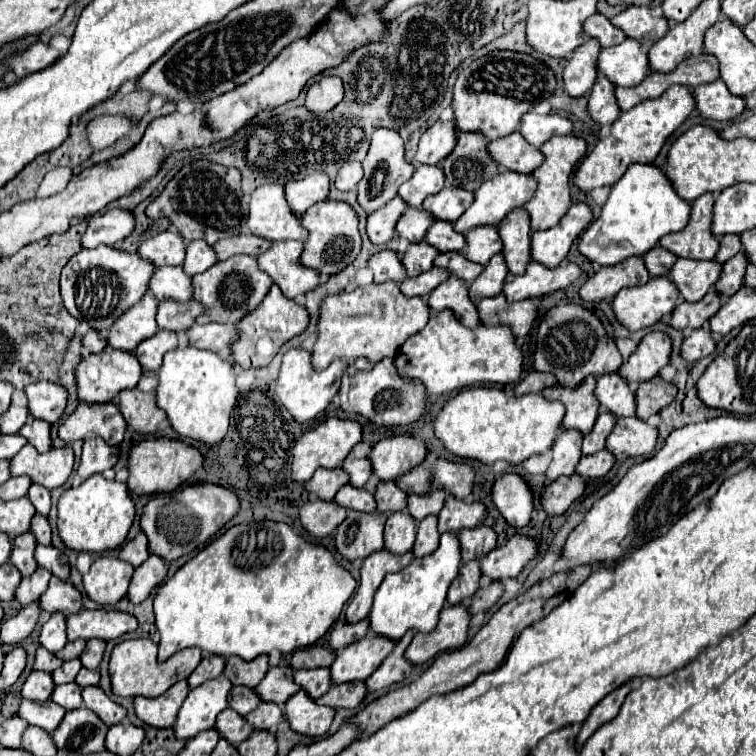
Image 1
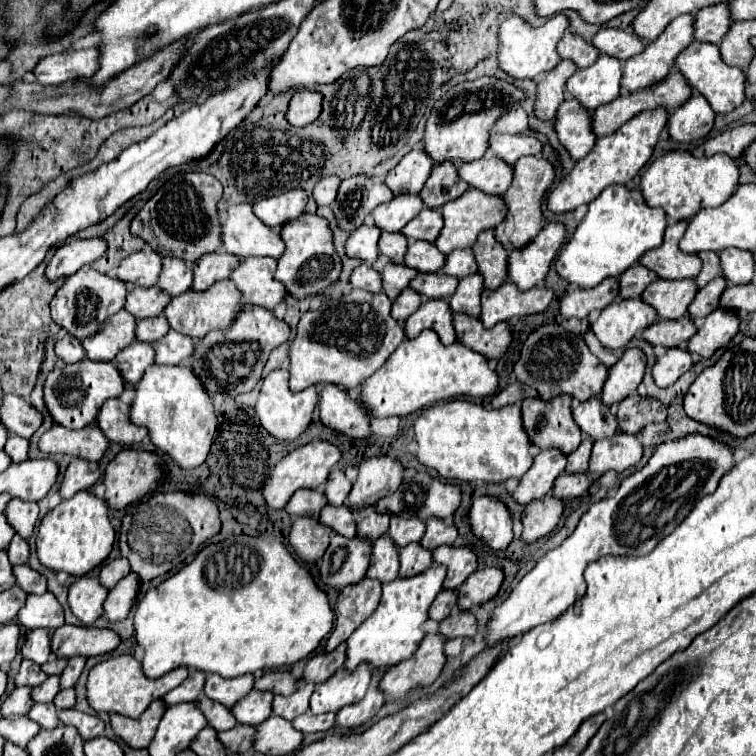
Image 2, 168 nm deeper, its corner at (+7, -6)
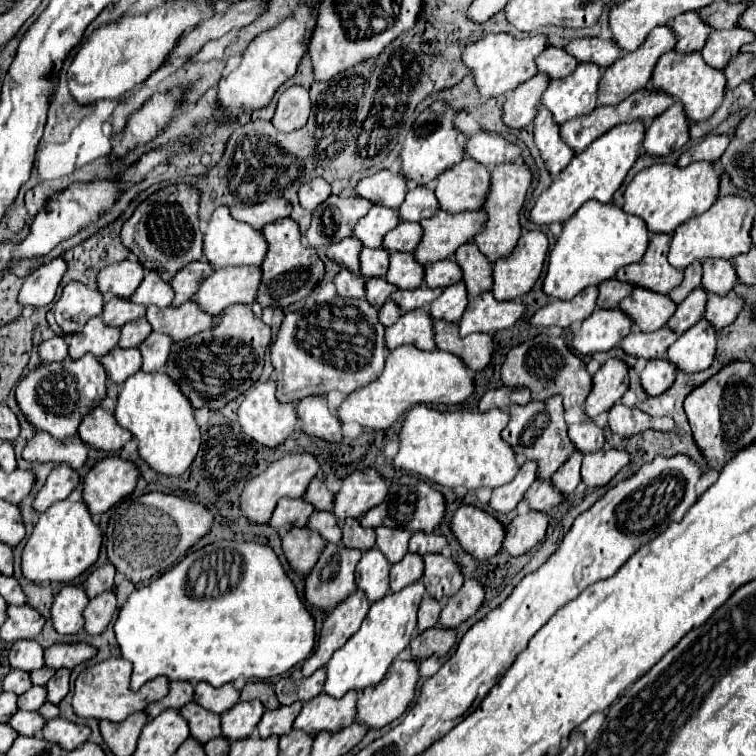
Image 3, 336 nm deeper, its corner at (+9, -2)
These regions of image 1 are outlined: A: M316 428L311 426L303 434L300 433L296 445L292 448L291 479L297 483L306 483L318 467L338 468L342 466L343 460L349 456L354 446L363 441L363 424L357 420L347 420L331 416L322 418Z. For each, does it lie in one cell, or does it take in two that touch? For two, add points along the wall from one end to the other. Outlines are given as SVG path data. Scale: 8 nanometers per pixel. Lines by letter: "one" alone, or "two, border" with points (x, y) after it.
A: one

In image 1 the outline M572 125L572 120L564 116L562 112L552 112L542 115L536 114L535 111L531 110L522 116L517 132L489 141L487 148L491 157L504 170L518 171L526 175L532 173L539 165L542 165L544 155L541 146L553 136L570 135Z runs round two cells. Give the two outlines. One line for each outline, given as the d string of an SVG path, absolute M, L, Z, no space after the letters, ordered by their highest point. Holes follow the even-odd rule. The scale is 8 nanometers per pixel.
M531 110L522 116L518 131L522 133L522 137L527 140L527 143L541 148L553 136L570 135L572 125L572 120L564 116L562 112L542 115Z
M520 131L489 141L487 148L504 170L518 171L523 175L532 173L544 159L541 148L527 143Z

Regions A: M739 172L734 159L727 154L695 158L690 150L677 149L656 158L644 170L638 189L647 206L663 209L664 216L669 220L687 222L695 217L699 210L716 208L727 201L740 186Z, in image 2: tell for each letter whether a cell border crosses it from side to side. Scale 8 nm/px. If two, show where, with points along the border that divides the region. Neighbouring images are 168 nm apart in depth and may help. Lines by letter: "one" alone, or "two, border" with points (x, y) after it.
A: one

